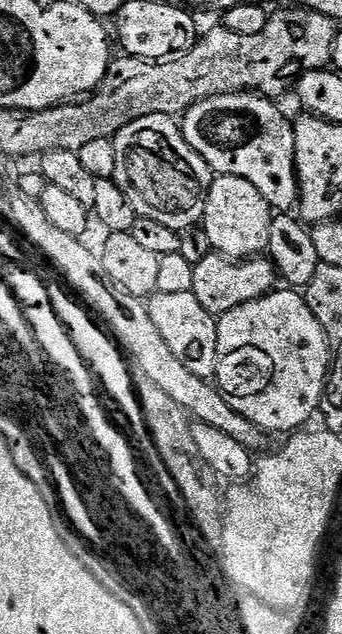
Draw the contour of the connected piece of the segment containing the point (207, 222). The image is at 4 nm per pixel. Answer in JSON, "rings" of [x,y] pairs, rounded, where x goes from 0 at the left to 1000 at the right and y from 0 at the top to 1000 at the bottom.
{"rings":[[[629,276],[608,300],[585,353],[608,363],[608,377],[620,380],[635,402],[667,404],[678,410],[716,410],[775,399],[792,345],[789,322],[760,306],[760,300],[737,293],[737,287],[687,278]]]}

